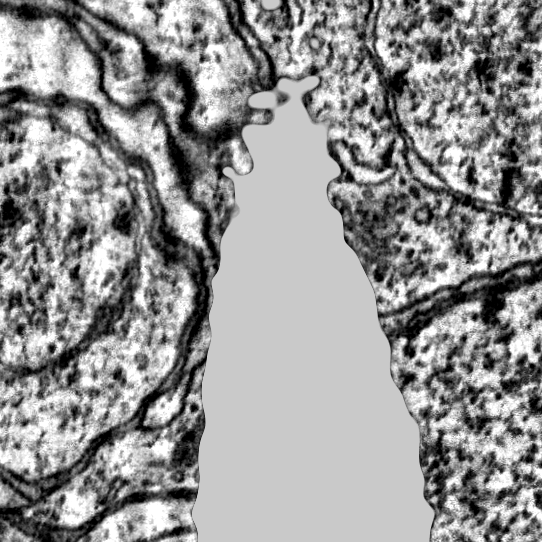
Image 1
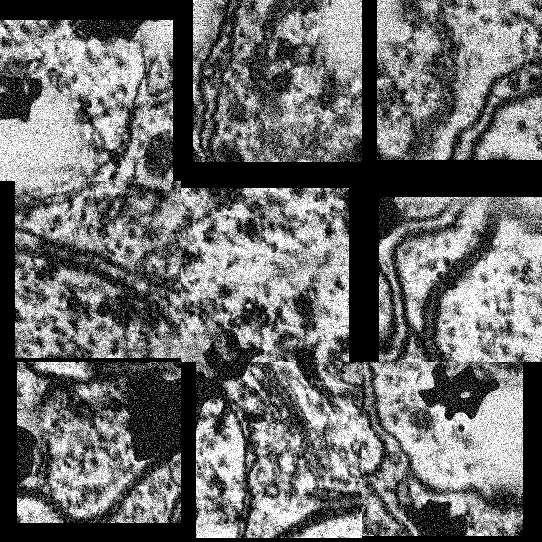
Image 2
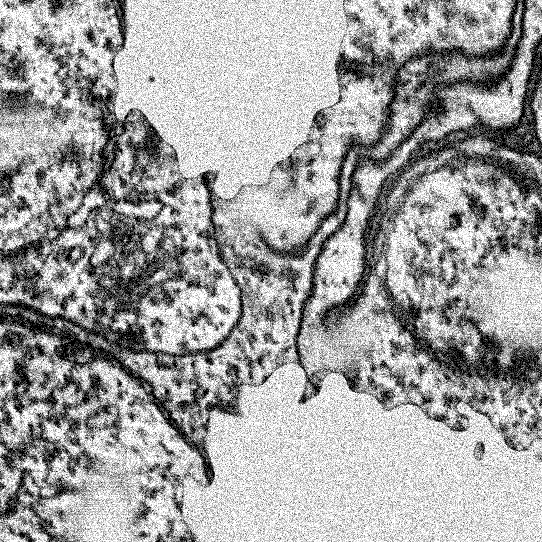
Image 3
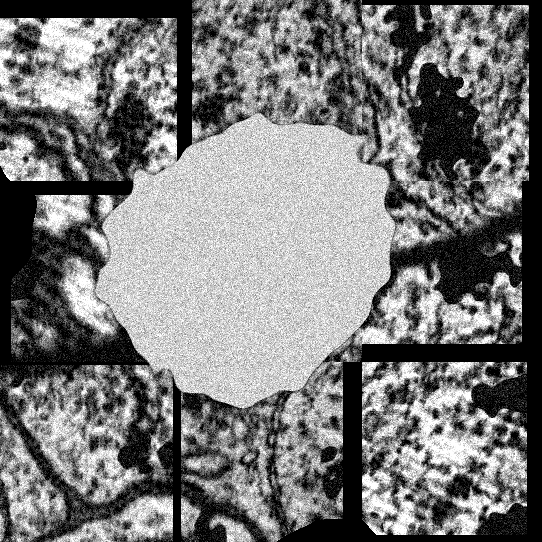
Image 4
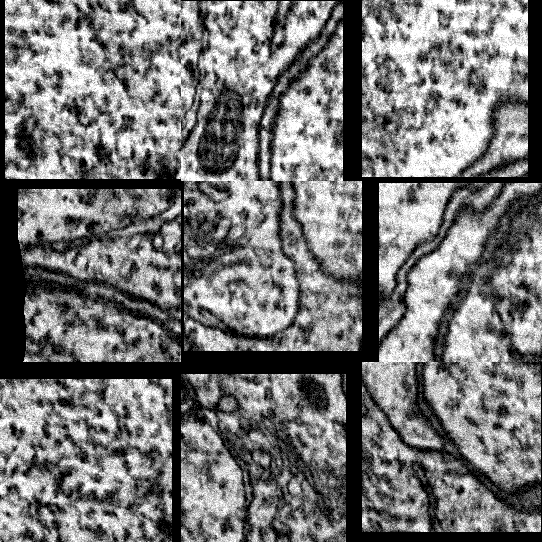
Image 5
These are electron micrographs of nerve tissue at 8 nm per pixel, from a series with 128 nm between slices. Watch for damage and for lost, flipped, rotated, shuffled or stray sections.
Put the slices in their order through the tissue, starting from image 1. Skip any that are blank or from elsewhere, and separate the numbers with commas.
1, 3, 5, 2, 4

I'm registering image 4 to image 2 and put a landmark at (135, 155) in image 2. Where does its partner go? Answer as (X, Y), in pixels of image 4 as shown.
(405, 162)

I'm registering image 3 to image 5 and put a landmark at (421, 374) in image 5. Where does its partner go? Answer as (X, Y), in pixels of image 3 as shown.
(364, 367)

